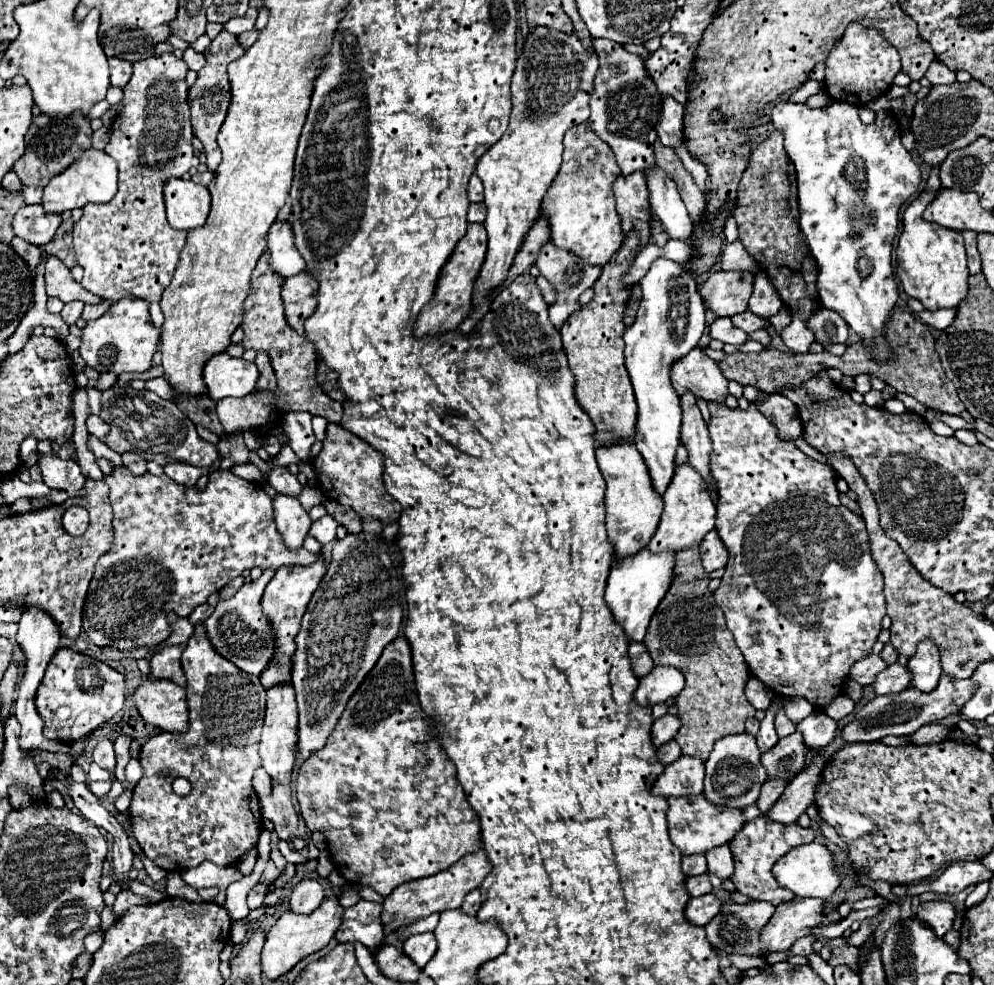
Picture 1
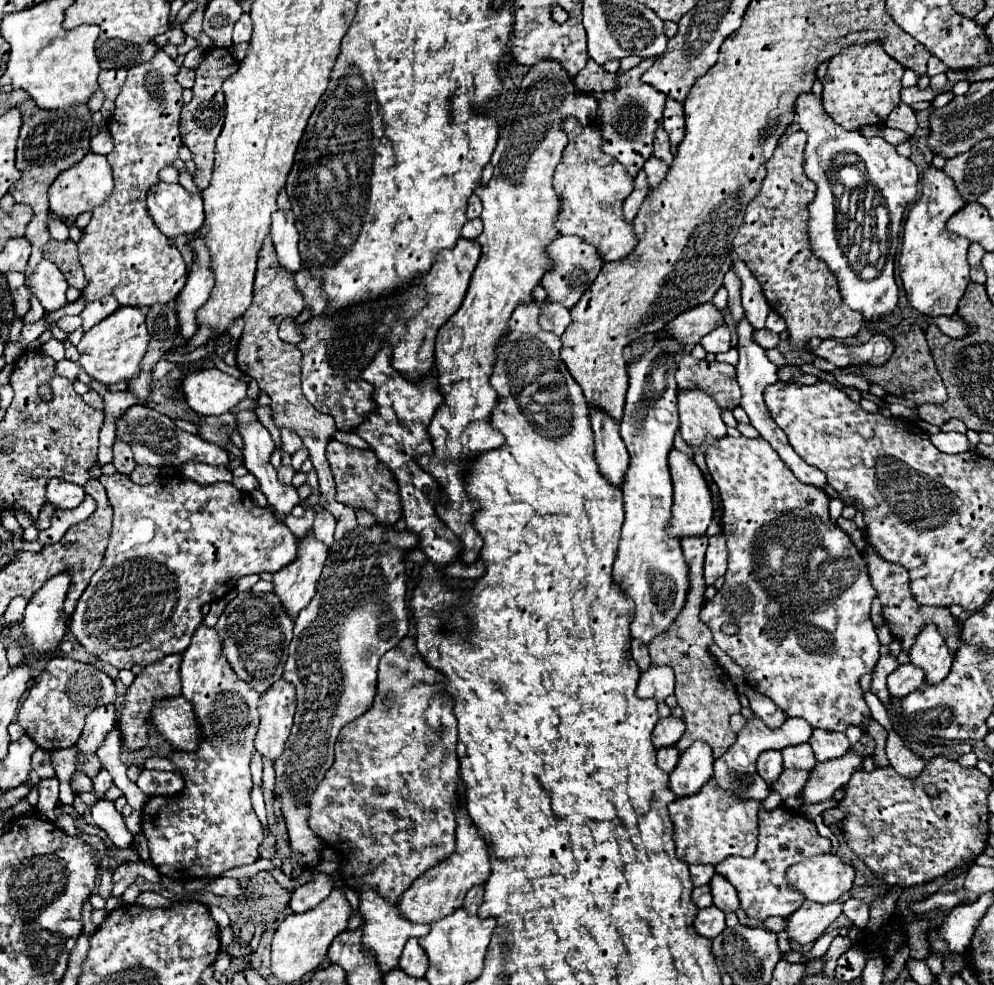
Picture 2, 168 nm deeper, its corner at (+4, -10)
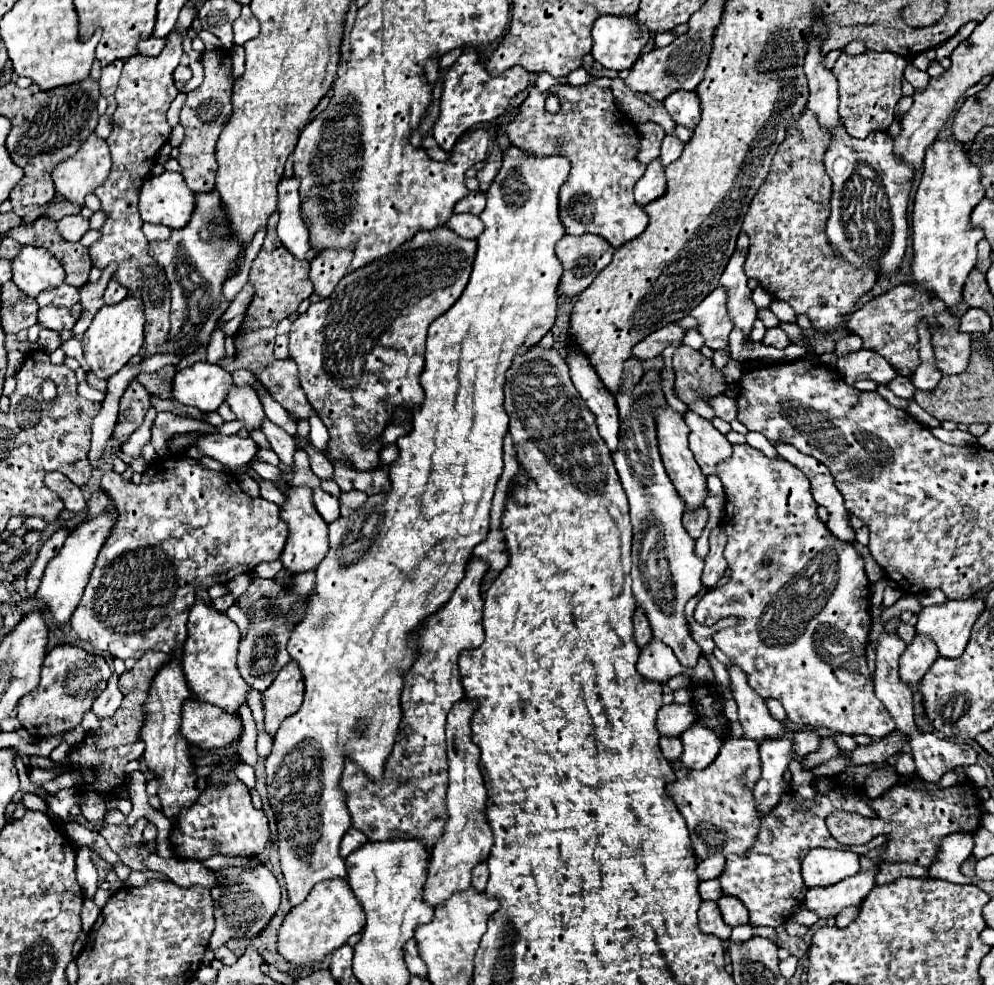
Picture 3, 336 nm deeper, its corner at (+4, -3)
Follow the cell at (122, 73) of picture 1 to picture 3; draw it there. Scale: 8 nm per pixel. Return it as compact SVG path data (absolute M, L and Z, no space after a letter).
M111 62L107 68L103 68L101 80L99 80L99 86L101 86L101 94L103 96L113 96L115 94L117 82L119 82L119 76L121 76L121 70L123 70L123 62Z

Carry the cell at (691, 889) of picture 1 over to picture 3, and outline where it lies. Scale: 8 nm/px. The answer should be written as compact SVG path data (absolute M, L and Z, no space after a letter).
M703 880L703 882L699 882L699 894L703 900L717 900L723 892L719 890L717 880Z

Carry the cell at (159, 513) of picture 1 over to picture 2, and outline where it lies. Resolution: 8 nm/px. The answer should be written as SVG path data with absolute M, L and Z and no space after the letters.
M115 473L111 477L101 475L99 477L101 485L107 491L109 503L115 511L113 517L113 529L111 529L111 537L109 537L109 547L103 559L101 569L91 577L87 589L83 591L83 595L77 601L77 607L71 615L71 625L69 631L75 635L75 639L95 657L99 657L105 663L111 663L117 669L131 669L133 665L149 665L153 661L163 659L165 655L173 655L173 653L183 653L187 649L187 645L191 643L191 637L195 633L195 629L201 625L203 621L203 613L201 607L205 603L211 603L213 599L221 599L229 593L229 581L231 581L231 589L235 587L235 583L245 577L245 575L253 575L253 573L277 573L279 569L283 569L285 565L289 565L295 559L297 553L297 543L295 543L295 535L289 531L289 527L281 525L281 521L275 521L273 513L265 507L259 507L253 503L253 499L249 497L249 493L241 493L233 483L213 483L213 485L199 485L187 477L181 475L159 475L151 485L135 485L127 475L123 473Z

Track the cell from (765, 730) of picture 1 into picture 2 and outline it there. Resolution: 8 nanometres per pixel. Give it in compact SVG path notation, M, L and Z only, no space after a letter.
M763 751L757 759L757 773L765 779L765 783L771 787L773 781L777 781L777 777L783 771L783 757L781 751Z

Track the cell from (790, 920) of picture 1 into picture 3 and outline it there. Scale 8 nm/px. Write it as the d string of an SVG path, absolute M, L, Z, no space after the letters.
M871 868L869 872L859 872L829 888L809 888L804 905L811 912L817 912L817 916L823 920L835 918L843 908L863 904L863 898L875 886L875 874L877 868Z

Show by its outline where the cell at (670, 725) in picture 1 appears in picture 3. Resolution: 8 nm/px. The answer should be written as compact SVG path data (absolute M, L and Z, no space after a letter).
M669 704L657 712L657 730L661 736L681 736L693 722L693 704Z

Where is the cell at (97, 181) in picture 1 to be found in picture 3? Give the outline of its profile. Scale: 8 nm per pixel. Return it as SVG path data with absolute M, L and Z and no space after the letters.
M91 134L91 138L87 138L87 142L75 152L75 156L71 156L69 160L61 162L55 170L53 170L53 182L55 182L55 190L57 194L65 196L69 202L75 202L79 206L85 204L85 196L91 194L95 188L99 188L111 170L111 158L109 158L109 148L105 140L99 140L95 134Z

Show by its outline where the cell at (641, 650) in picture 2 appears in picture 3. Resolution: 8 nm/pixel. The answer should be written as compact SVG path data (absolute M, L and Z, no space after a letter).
M641 608L635 610L633 622L635 622L635 642L637 642L639 648L643 648L643 646L647 646L653 640L653 634L651 634L649 622L647 622L647 618L645 618L645 614L643 614Z

